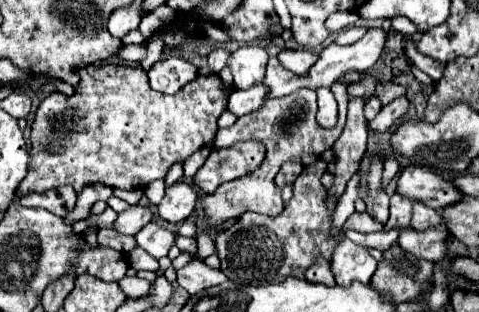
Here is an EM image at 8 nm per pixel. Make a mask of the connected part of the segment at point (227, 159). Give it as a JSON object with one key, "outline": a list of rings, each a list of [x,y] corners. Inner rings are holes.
{"outline":[[[258,141],[234,143],[228,149],[212,151],[206,163],[194,175],[194,185],[204,193],[212,193],[220,183],[242,177],[256,167],[260,167],[264,159],[264,145]]]}

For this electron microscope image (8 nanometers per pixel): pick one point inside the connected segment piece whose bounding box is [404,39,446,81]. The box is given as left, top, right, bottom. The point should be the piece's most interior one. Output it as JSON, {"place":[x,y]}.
{"place":[430,66]}

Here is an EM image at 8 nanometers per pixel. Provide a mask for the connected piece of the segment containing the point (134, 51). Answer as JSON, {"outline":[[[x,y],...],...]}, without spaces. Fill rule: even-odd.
{"outline":[[[130,45],[130,47],[124,47],[120,53],[118,53],[118,57],[120,59],[124,59],[124,61],[128,61],[128,63],[132,63],[132,61],[142,61],[144,59],[144,51],[140,49],[140,45]]]}

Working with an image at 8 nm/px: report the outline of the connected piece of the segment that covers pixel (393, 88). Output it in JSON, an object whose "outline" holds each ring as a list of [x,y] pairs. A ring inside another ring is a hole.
{"outline":[[[380,81],[378,83],[378,89],[376,89],[376,95],[380,97],[382,105],[388,105],[392,99],[404,95],[404,87],[402,85],[396,85],[396,83],[390,83],[390,81]]]}

